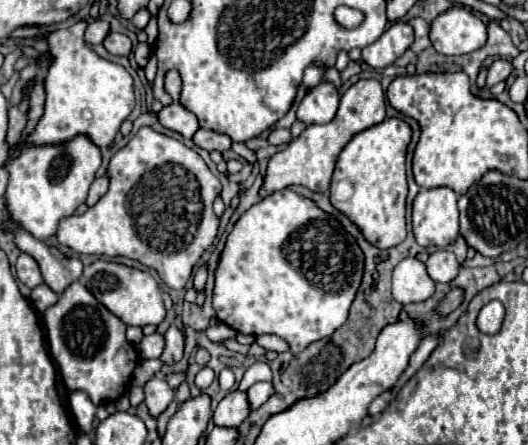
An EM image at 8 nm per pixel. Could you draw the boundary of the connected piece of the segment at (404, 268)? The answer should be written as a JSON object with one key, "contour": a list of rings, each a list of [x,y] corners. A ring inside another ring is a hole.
{"contour":[[[404,258],[392,274],[392,296],[402,306],[424,302],[434,294],[434,280],[428,276],[426,266],[416,258]]]}

